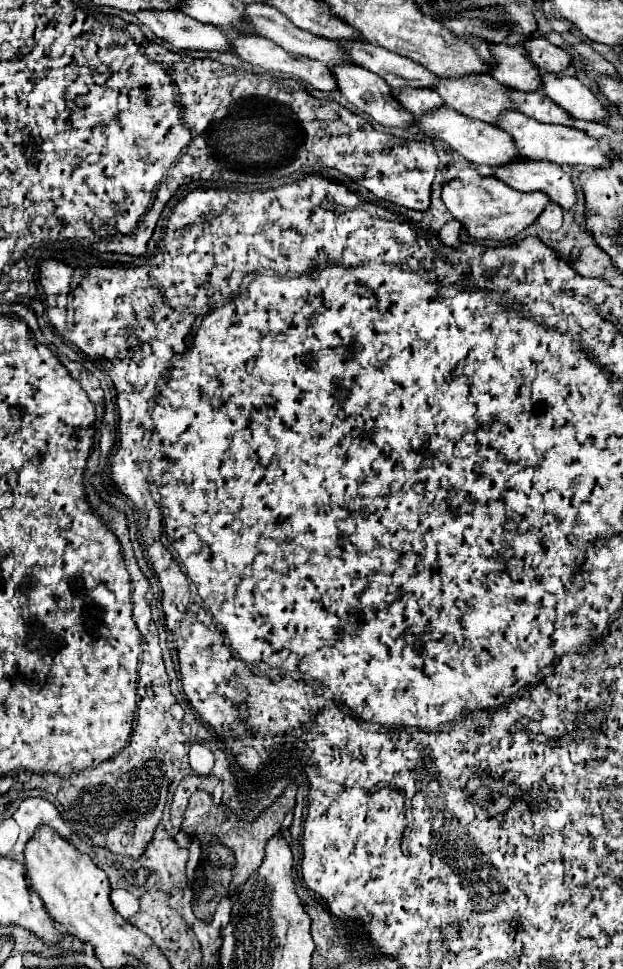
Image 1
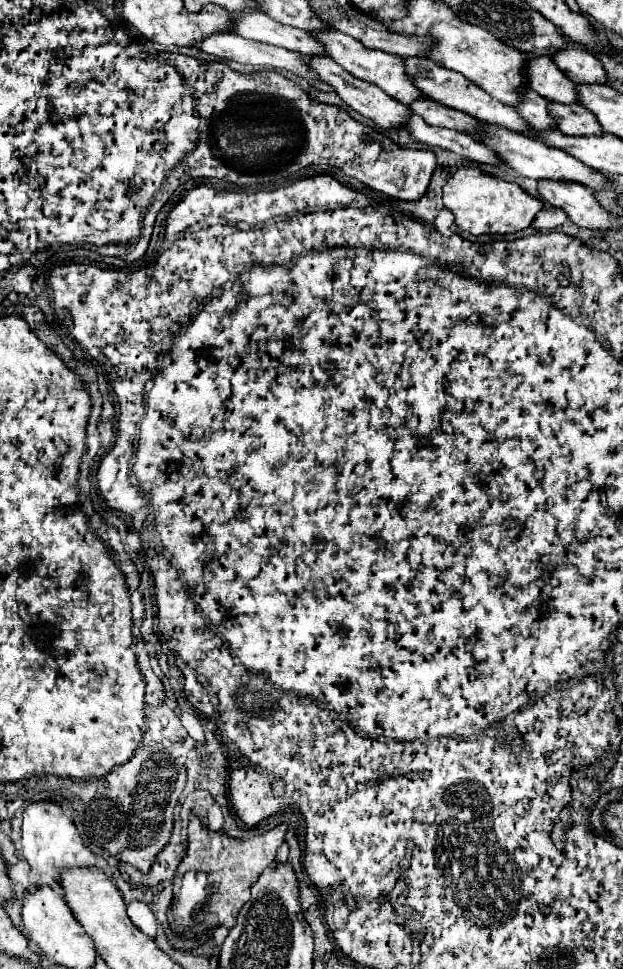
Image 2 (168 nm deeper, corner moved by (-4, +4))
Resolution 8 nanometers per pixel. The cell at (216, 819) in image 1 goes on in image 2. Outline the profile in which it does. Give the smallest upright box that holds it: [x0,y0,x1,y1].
[170,815,288,935]

